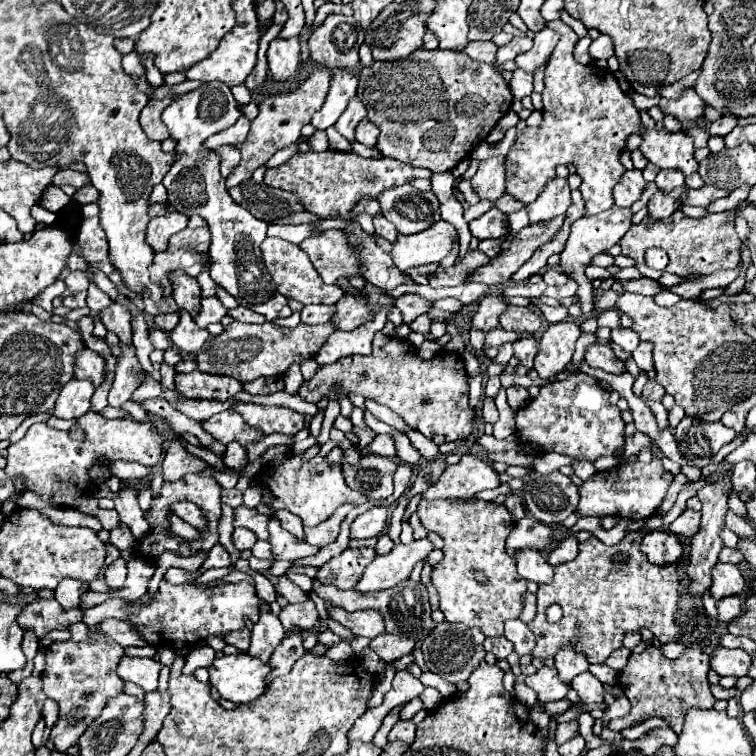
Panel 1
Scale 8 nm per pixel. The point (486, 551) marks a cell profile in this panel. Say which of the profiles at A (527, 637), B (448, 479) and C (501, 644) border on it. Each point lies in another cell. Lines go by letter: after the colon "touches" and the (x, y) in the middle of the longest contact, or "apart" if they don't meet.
A: touches (505, 621)
B: touches (448, 497)
C: touches (495, 636)

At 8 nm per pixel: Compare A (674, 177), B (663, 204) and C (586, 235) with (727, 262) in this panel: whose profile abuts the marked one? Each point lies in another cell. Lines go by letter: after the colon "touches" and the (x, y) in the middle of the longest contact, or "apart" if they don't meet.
A: apart
B: touches (662, 218)
C: touches (624, 234)

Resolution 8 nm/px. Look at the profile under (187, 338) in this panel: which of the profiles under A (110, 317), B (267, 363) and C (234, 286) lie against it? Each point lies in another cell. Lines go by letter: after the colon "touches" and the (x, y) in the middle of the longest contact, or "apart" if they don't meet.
A: apart
B: touches (202, 346)
C: apart

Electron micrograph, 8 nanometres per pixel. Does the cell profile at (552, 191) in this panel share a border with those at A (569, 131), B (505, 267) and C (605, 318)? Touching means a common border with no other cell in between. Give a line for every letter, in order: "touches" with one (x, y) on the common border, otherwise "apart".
A: touches (541, 191)
B: touches (547, 220)
C: apart

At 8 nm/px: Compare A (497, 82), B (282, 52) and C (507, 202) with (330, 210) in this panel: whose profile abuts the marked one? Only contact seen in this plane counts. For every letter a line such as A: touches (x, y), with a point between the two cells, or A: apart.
A: touches (407, 163)
B: apart
C: apart

